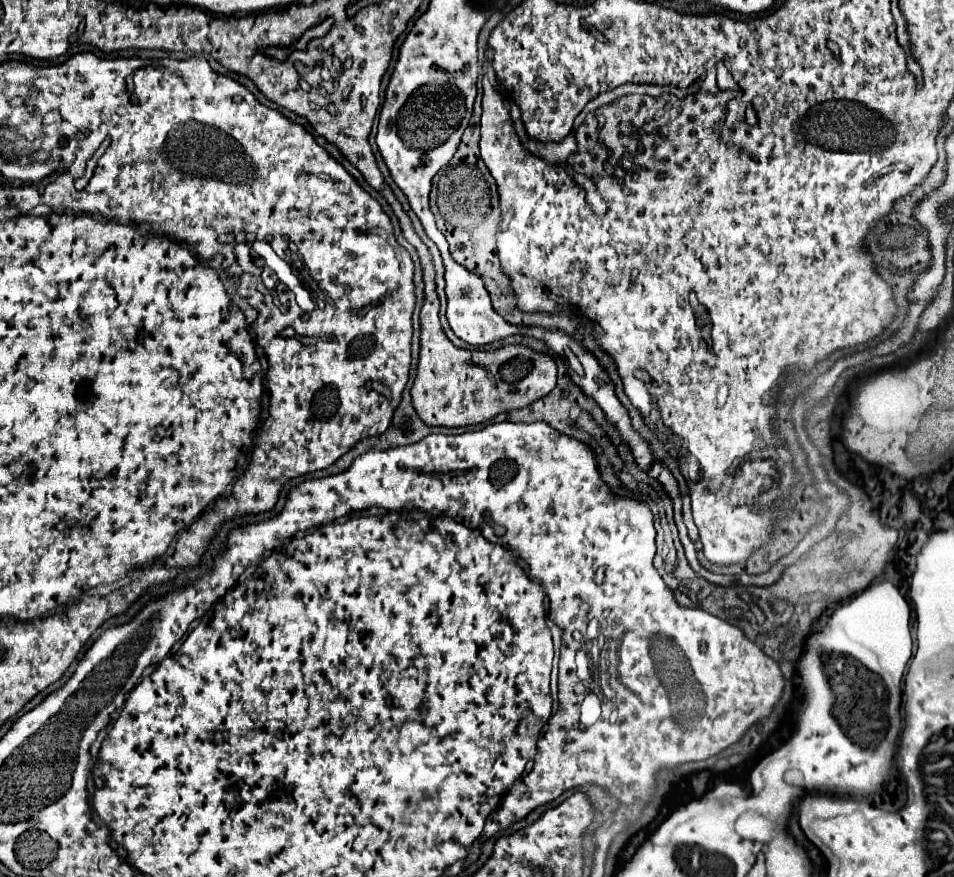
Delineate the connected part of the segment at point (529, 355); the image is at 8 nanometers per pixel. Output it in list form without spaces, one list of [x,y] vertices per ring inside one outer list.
[[[388,199],[394,215],[400,221],[402,233],[410,245],[416,247],[422,267],[424,267],[424,293],[426,301],[420,311],[422,321],[422,337],[420,337],[420,363],[414,387],[410,389],[412,405],[420,419],[426,425],[438,427],[464,427],[464,425],[480,425],[496,417],[498,413],[506,413],[512,409],[528,407],[532,401],[548,395],[556,387],[556,363],[550,355],[532,351],[526,345],[506,345],[494,351],[466,351],[456,347],[446,333],[442,331],[438,311],[440,301],[436,295],[434,281],[434,265],[428,247],[416,235],[410,217],[404,213],[398,199]]]

